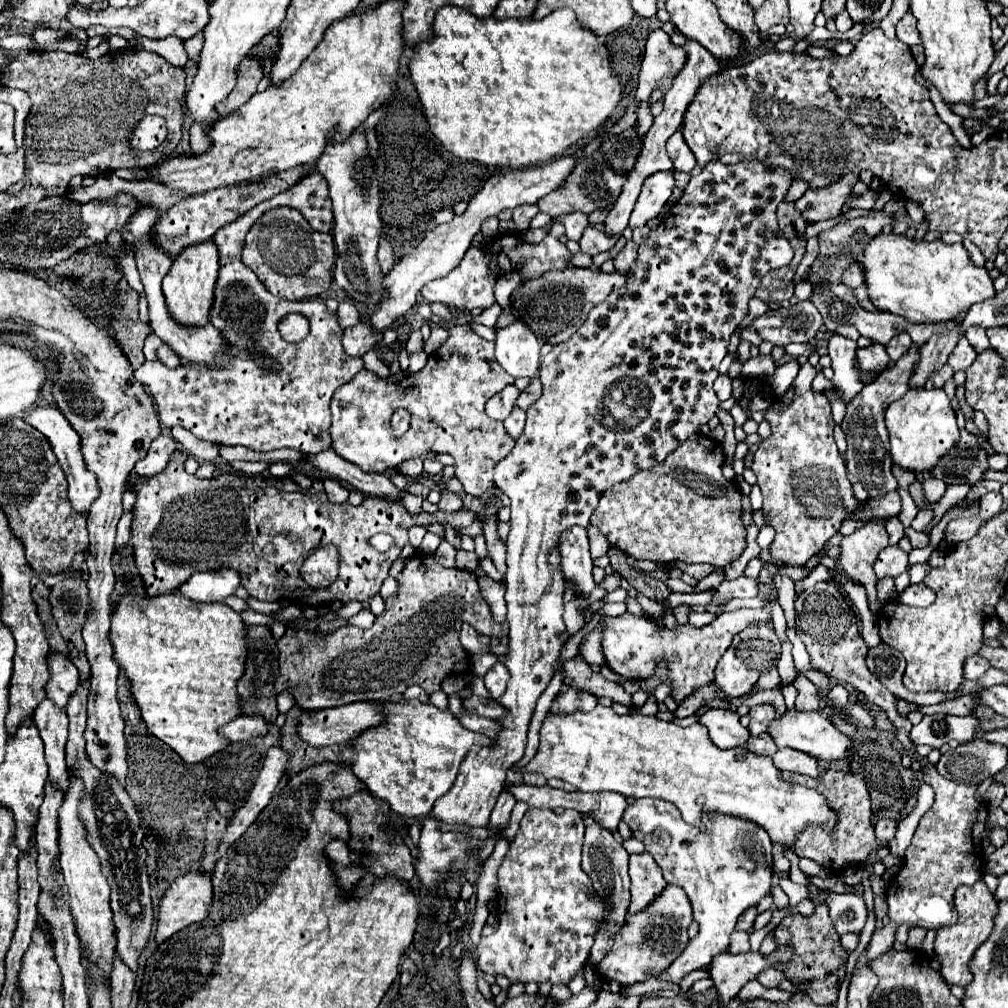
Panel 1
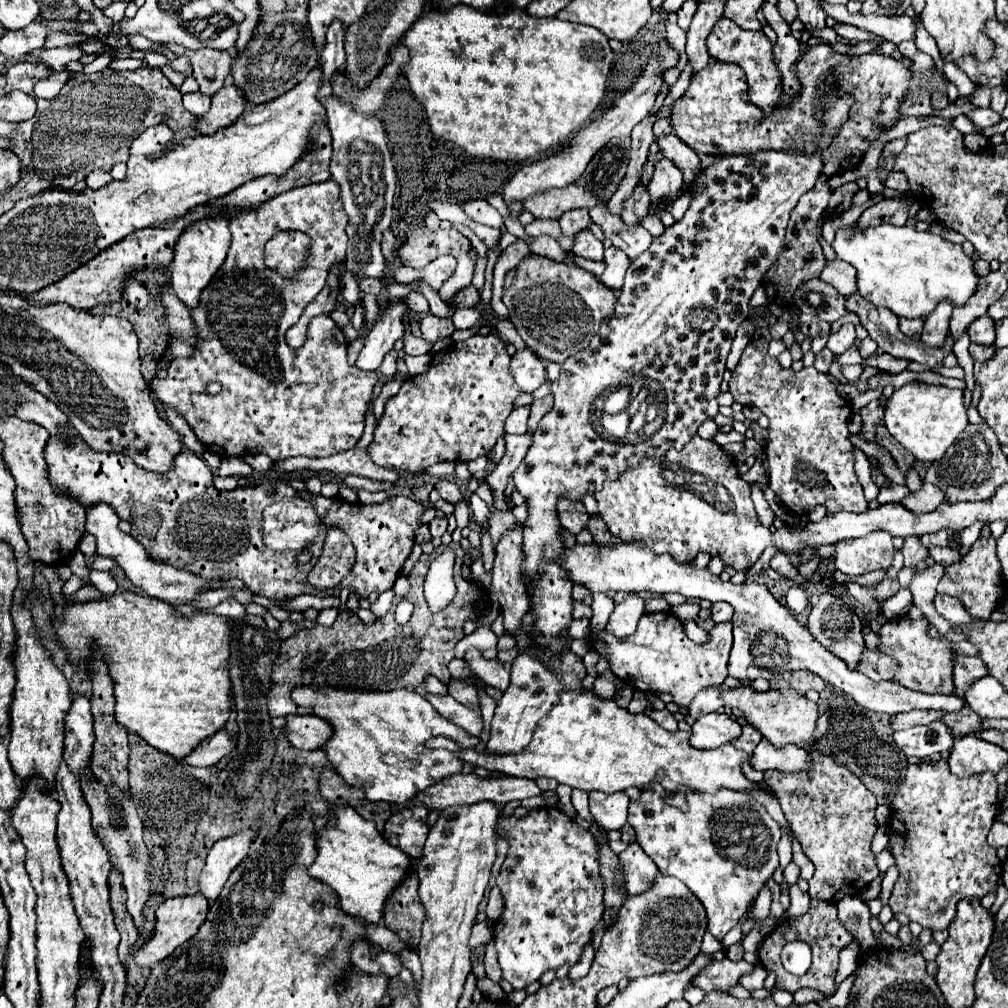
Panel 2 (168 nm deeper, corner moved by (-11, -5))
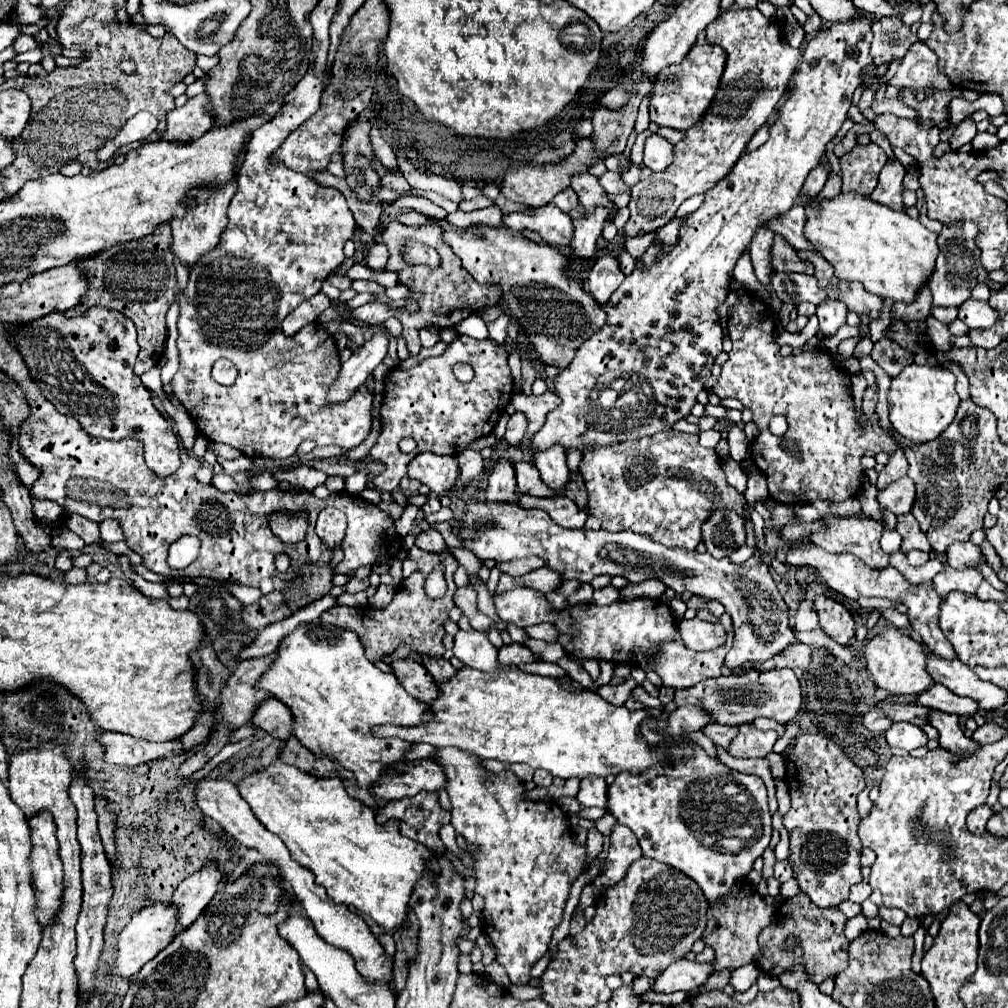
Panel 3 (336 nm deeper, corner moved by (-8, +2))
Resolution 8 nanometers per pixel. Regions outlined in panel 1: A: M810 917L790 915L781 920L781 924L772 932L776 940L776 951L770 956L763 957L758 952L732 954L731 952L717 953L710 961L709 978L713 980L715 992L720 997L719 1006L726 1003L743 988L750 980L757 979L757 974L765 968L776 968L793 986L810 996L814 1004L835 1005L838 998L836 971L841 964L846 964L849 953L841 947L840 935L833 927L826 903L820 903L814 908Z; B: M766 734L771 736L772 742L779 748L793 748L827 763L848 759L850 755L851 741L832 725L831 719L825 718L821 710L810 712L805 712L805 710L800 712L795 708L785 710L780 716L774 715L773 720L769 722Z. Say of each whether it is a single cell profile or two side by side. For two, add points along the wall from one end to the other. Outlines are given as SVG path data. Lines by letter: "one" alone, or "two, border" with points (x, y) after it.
A: two, border (776, 949), (788, 946), (791, 949), (791, 955), (788, 960), (778, 962), (774, 967)
B: one

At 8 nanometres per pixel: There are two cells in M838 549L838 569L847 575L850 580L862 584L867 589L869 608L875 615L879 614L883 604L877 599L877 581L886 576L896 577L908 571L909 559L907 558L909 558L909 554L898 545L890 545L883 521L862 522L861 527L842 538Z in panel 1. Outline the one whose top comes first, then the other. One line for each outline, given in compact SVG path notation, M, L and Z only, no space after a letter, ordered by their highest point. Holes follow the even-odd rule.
M883 521L862 522L861 527L843 537L838 545L838 569L867 589L868 605L875 615L880 613L883 604L877 599L874 564L879 552L888 545L889 536Z
M888 545L879 552L874 564L875 575L877 579L890 576L896 577L903 572L908 571L909 554L904 552L898 545Z

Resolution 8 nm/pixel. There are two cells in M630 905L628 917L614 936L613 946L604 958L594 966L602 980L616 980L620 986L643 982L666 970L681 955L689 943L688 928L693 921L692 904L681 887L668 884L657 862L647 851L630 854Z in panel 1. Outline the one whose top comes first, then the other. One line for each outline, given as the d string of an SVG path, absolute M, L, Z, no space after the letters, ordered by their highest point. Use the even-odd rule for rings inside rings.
M647 851L642 854L630 854L628 873L630 876L628 915L634 915L665 889L666 881L657 862Z
M666 883L665 889L634 915L628 915L614 936L613 946L594 966L602 980L616 980L620 986L643 982L666 970L689 943L688 928L693 921L692 904L681 887Z

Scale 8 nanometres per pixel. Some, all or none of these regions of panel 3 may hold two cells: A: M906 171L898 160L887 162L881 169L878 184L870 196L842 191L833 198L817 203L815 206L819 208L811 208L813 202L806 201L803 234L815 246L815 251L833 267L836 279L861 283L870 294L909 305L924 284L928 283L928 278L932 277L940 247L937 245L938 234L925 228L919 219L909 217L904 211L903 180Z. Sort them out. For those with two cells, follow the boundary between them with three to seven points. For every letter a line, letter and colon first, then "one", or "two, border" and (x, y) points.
A: two, border (869, 196), (875, 201), (893, 209), (903, 210)

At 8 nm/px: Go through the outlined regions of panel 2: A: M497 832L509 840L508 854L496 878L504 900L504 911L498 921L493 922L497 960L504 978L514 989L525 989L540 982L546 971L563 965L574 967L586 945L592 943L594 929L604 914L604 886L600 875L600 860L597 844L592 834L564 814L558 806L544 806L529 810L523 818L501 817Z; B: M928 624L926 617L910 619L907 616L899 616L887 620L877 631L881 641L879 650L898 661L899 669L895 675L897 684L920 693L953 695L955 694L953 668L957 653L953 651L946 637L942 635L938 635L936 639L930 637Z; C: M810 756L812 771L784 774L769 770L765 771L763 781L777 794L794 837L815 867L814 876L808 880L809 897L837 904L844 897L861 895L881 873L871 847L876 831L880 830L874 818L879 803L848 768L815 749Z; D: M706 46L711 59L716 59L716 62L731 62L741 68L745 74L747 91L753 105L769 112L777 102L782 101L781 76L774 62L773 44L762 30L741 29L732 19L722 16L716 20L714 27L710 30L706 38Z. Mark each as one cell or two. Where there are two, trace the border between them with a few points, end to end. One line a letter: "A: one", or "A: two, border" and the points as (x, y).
A: one
B: one
C: one
D: one

